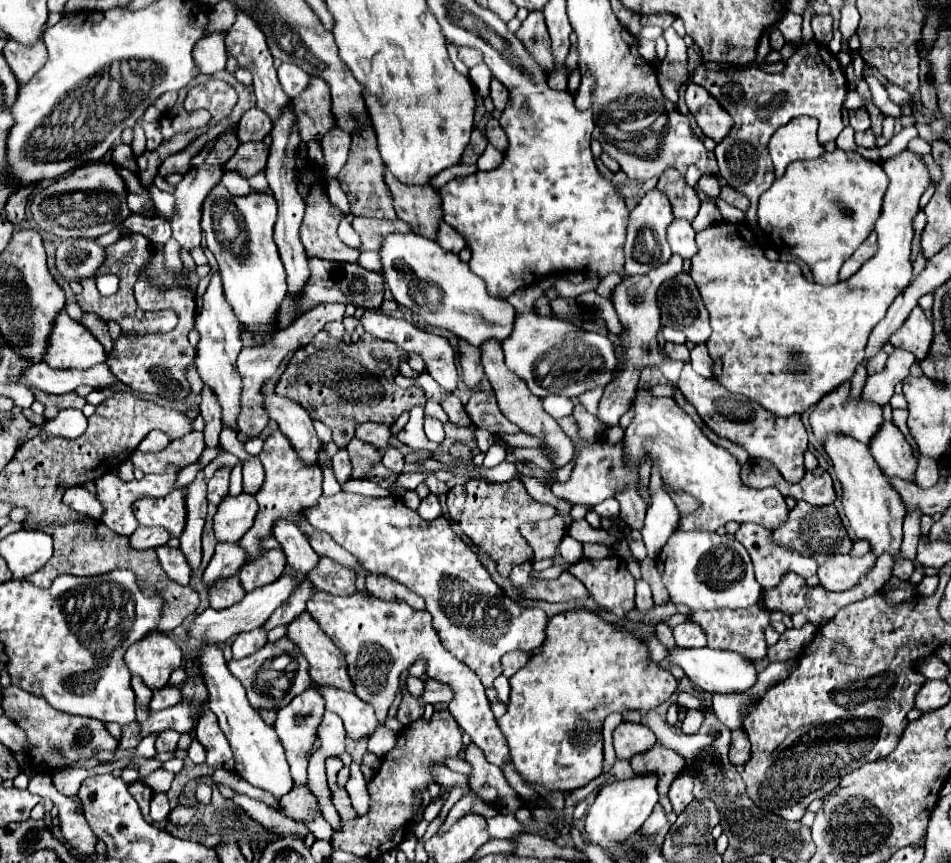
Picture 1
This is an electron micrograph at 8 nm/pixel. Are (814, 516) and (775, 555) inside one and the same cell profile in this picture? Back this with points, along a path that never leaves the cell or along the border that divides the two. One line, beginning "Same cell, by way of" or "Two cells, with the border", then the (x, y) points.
Two cells, with the border (771, 530), (771, 540), (775, 544), (786, 547), (790, 551), (797, 551), (800, 555), (812, 557), (819, 566)

